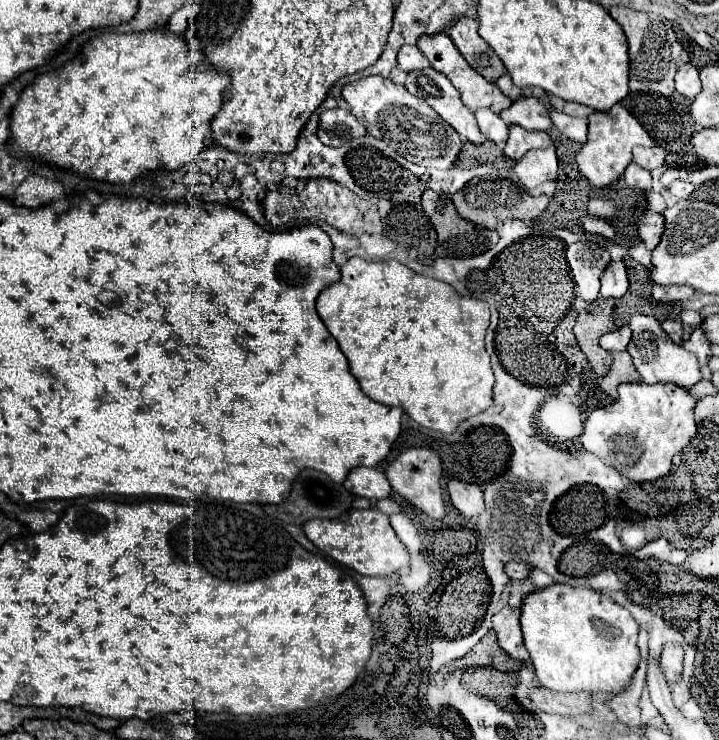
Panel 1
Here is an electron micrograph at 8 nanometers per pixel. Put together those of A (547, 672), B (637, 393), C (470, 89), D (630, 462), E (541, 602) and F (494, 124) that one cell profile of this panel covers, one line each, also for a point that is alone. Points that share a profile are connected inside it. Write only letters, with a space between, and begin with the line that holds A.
A E
B D
C
F

